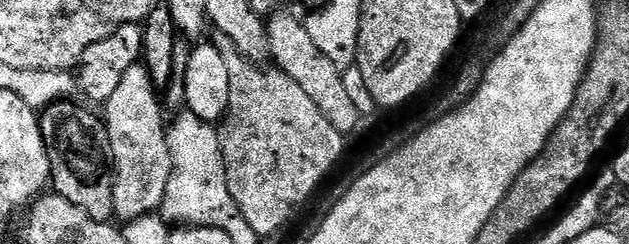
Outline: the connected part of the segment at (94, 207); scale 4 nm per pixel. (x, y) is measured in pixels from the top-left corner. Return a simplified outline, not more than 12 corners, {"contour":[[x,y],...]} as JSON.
{"contour":[[76,101],[40,111],[51,186],[115,218],[104,121]]}

